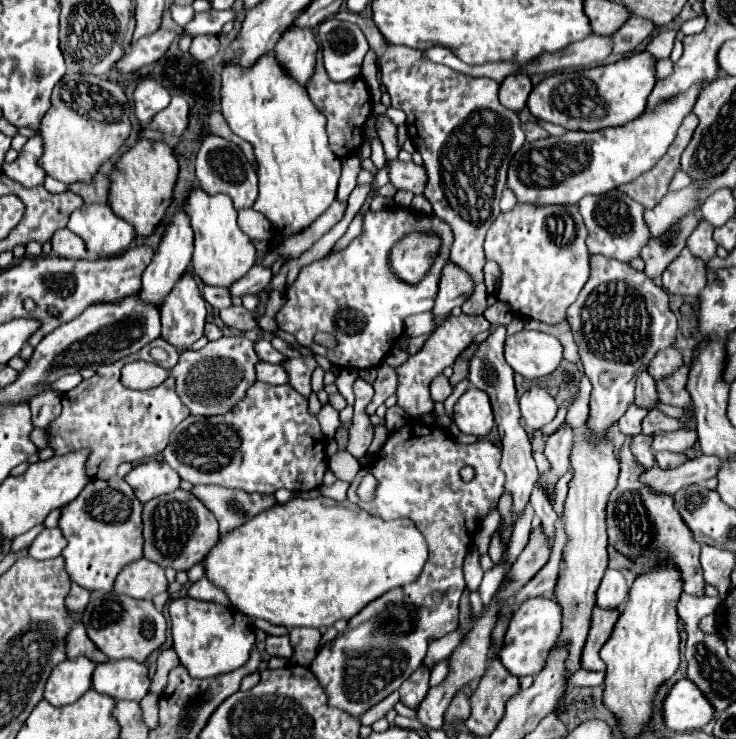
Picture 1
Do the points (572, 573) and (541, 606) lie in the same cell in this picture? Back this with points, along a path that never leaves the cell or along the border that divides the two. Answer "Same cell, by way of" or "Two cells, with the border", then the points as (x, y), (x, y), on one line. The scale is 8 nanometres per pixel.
Two cells, with the border (553, 596), (557, 599), (557, 602), (561, 605), (562, 608), (562, 632), (560, 633), (558, 639), (558, 645)

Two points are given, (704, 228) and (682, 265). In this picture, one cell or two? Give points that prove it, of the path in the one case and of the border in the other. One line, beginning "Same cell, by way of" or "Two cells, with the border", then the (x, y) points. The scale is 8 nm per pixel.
Two cells, with the border (686, 247), (690, 248), (692, 255), (699, 257), (701, 260), (703, 260), (704, 263), (706, 263)

